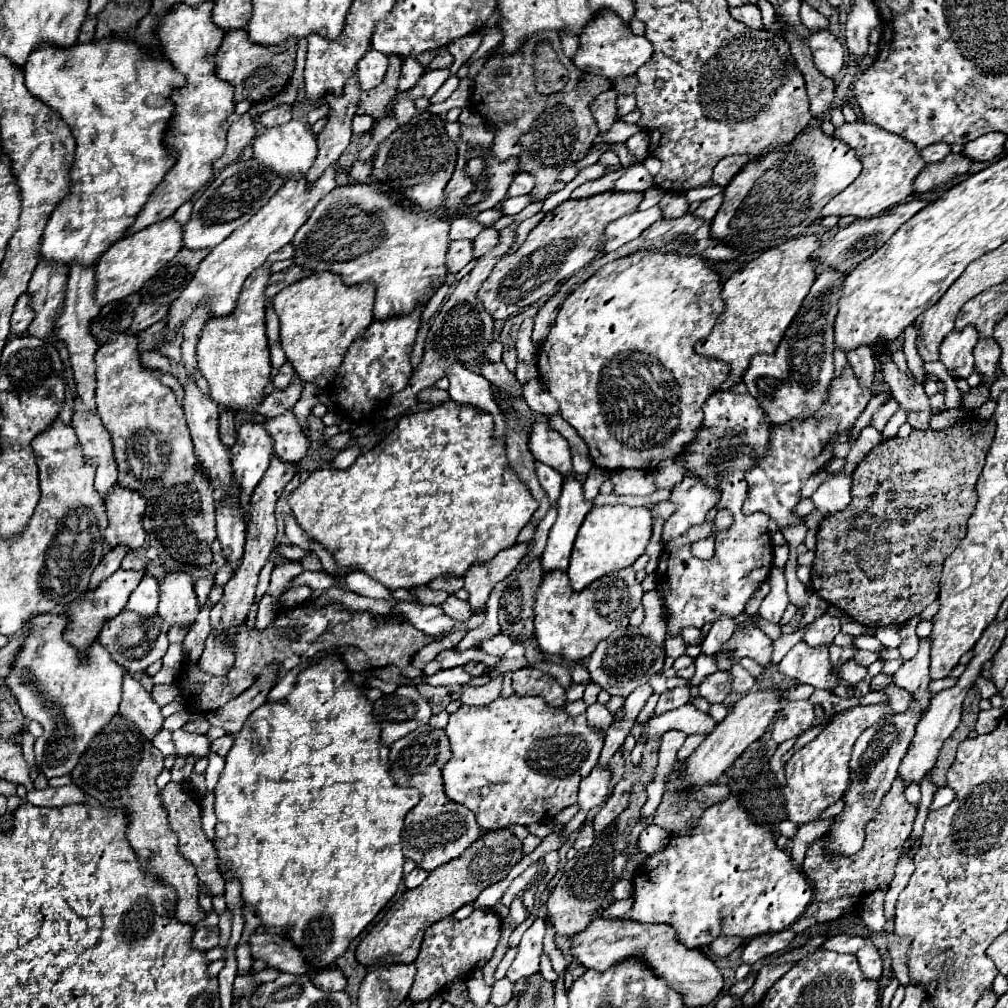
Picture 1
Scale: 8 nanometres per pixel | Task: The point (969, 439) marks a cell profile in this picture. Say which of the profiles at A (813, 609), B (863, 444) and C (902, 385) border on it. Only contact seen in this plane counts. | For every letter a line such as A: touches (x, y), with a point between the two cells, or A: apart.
A: touches (821, 598)
B: touches (865, 456)
C: touches (921, 429)

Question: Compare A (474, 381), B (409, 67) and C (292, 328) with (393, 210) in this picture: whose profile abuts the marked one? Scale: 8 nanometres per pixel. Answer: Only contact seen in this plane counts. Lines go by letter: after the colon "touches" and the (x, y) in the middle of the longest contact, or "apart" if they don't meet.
A: apart
B: apart
C: touches (351, 286)

